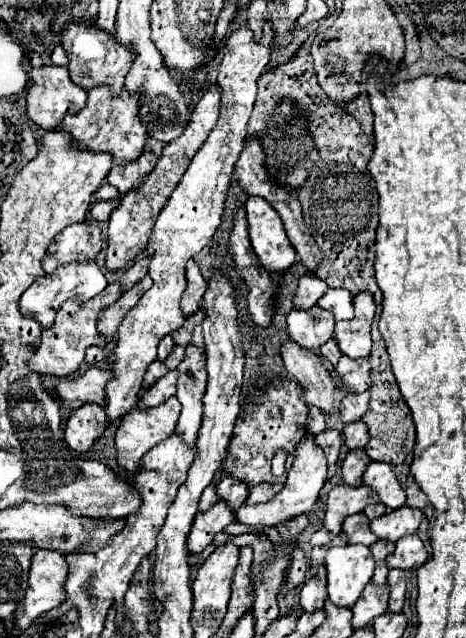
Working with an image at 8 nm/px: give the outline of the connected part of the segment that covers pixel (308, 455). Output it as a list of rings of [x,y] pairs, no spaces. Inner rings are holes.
[[[305,433],[303,439],[295,447],[295,461],[293,461],[293,467],[287,475],[287,481],[285,481],[281,493],[277,493],[275,499],[271,499],[269,503],[263,503],[263,505],[241,505],[237,509],[237,521],[253,525],[253,527],[279,525],[285,519],[291,519],[301,513],[309,513],[311,507],[315,505],[325,481],[327,481],[327,457],[325,457],[323,449],[315,443],[315,437],[311,433]]]

